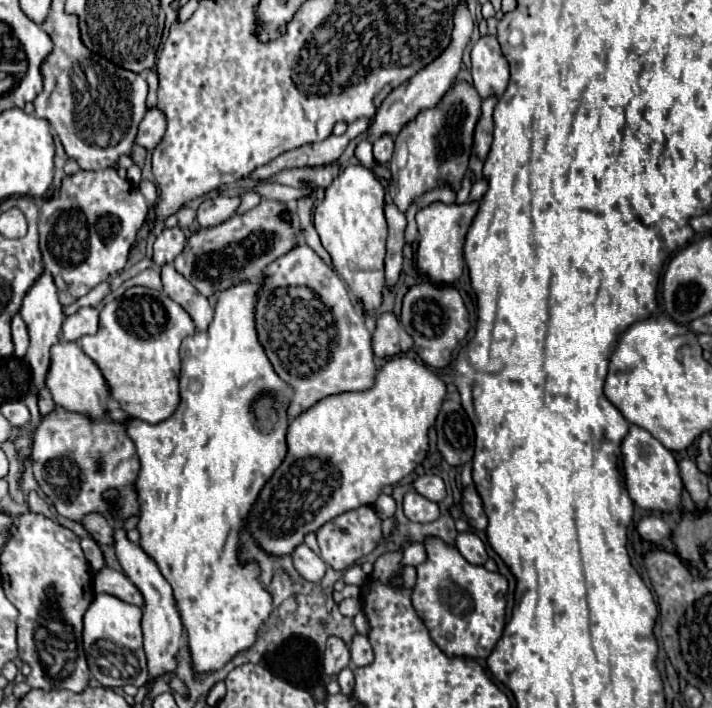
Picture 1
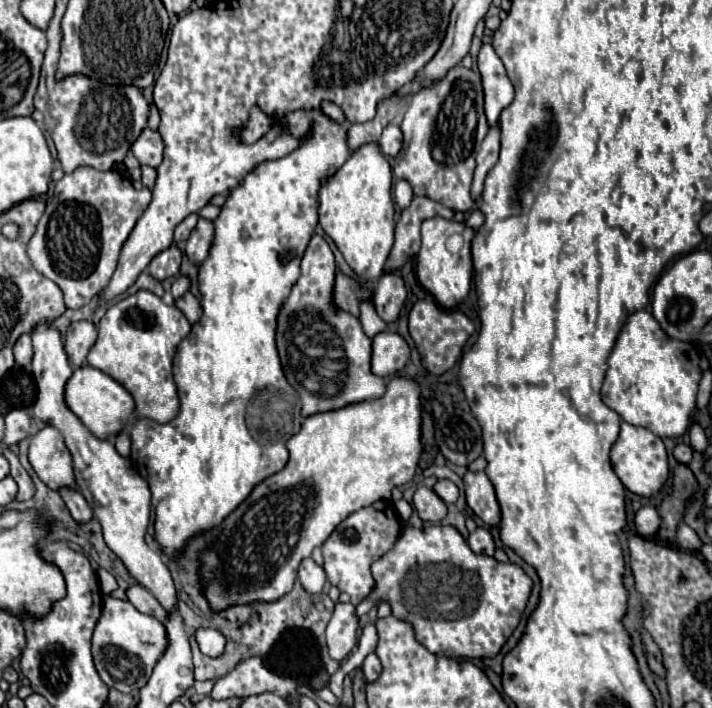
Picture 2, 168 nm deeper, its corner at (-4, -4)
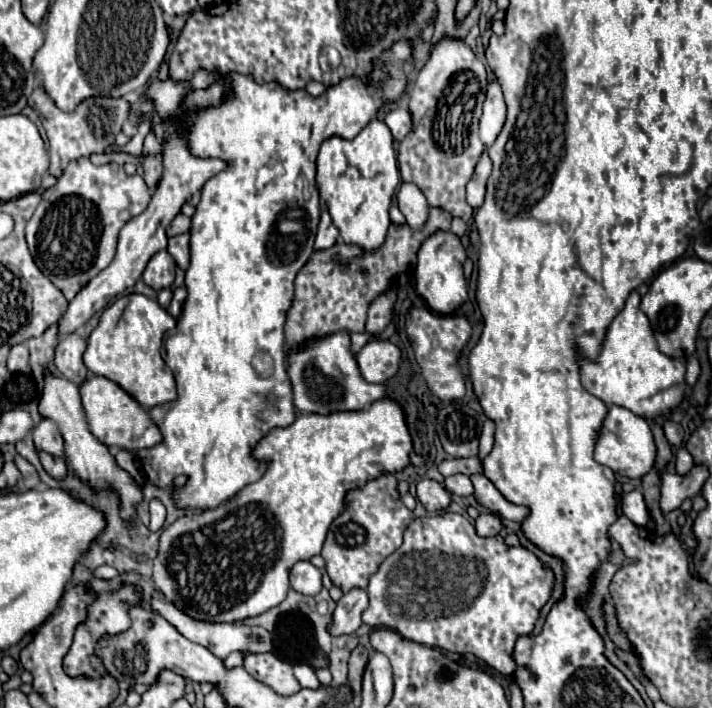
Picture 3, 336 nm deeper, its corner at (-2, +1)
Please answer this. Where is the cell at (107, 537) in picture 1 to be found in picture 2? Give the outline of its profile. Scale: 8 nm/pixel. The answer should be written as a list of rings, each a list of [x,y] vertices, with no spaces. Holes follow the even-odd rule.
[[[63,488],[63,490],[59,490],[59,494],[61,494],[61,498],[65,500],[71,516],[73,516],[73,520],[75,520],[77,524],[87,524],[87,522],[93,520],[93,510],[91,510],[91,506],[87,504],[87,500],[83,498],[81,492]]]

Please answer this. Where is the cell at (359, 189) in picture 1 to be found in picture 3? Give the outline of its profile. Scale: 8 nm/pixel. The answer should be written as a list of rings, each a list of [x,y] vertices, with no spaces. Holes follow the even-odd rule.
[[[373,119],[355,139],[333,135],[323,141],[317,157],[317,185],[321,201],[327,205],[345,243],[369,251],[385,241],[385,233],[391,225],[389,207],[399,183],[401,175],[397,169],[393,135],[385,121]]]

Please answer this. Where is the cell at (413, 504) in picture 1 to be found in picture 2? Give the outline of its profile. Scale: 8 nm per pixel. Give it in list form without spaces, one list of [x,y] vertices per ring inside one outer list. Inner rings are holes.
[[[417,488],[413,494],[413,506],[423,522],[441,522],[447,516],[445,502],[431,488]]]

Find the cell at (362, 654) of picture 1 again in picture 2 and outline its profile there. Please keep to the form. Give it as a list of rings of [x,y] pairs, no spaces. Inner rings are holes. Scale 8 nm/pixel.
[[[371,652],[371,654],[367,654],[367,658],[363,660],[363,674],[365,674],[365,680],[367,682],[373,682],[379,674],[381,674],[381,662],[379,662],[379,658],[377,658],[377,654],[375,652]]]

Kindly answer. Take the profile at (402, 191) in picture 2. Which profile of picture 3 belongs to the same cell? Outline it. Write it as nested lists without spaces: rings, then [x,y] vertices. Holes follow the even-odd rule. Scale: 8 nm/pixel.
[[[402,182],[396,197],[399,199],[401,213],[407,217],[409,227],[415,231],[423,229],[423,225],[427,223],[427,217],[429,217],[429,203],[427,203],[425,195],[417,189],[417,185]]]

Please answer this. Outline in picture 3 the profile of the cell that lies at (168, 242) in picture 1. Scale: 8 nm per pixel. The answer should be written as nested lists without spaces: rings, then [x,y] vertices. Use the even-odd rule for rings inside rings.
[[[159,251],[159,253],[155,253],[155,255],[151,257],[149,265],[145,267],[145,271],[143,271],[143,281],[145,281],[151,289],[155,289],[155,291],[167,289],[167,287],[173,285],[175,269],[177,269],[177,265],[175,265],[173,257],[171,257],[167,251]]]

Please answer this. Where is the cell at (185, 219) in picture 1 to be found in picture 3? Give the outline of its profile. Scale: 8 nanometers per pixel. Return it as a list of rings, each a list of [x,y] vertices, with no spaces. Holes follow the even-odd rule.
[[[179,213],[179,215],[171,221],[171,225],[167,227],[167,237],[175,237],[175,235],[181,235],[181,233],[187,233],[187,231],[189,231],[189,225],[191,225],[191,219]]]

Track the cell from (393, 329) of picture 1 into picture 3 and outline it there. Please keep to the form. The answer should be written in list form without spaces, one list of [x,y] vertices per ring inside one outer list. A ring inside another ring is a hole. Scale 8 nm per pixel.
[[[369,341],[357,353],[357,365],[367,383],[385,383],[399,369],[401,353],[389,341]]]

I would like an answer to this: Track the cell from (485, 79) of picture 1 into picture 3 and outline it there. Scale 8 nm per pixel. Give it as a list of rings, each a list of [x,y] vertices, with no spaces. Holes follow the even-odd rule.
[[[489,83],[487,97],[483,103],[483,115],[479,123],[479,137],[485,147],[491,147],[497,135],[501,133],[501,127],[505,123],[505,101],[501,87],[495,83]]]

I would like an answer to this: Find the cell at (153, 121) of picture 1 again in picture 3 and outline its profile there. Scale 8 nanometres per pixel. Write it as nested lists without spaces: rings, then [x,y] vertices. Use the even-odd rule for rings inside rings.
[[[153,155],[147,157],[145,163],[143,163],[143,179],[145,179],[145,183],[147,183],[149,189],[157,187],[159,179],[161,179],[161,173],[163,173],[161,161],[157,157],[153,157]]]

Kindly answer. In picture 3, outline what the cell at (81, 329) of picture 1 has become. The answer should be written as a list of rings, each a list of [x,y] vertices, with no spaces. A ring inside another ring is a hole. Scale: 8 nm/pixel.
[[[71,333],[71,335],[65,335],[59,339],[59,345],[55,349],[55,359],[53,359],[53,365],[55,369],[71,383],[75,385],[81,385],[85,379],[87,379],[87,369],[83,365],[83,351],[85,351],[87,343]]]

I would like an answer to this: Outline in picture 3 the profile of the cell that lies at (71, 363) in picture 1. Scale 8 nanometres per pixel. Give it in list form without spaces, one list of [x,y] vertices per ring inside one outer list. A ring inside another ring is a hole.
[[[91,377],[79,387],[79,391],[81,391],[81,403],[87,415],[89,431],[107,447],[139,451],[161,443],[161,431],[153,425],[149,413],[133,397],[129,397],[117,383],[105,377]]]

